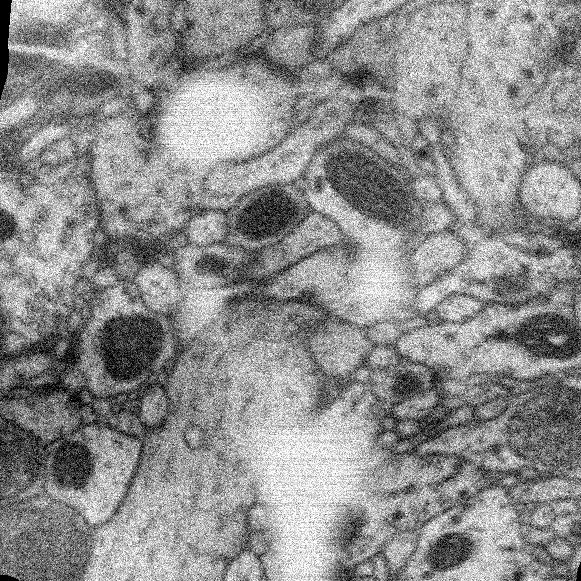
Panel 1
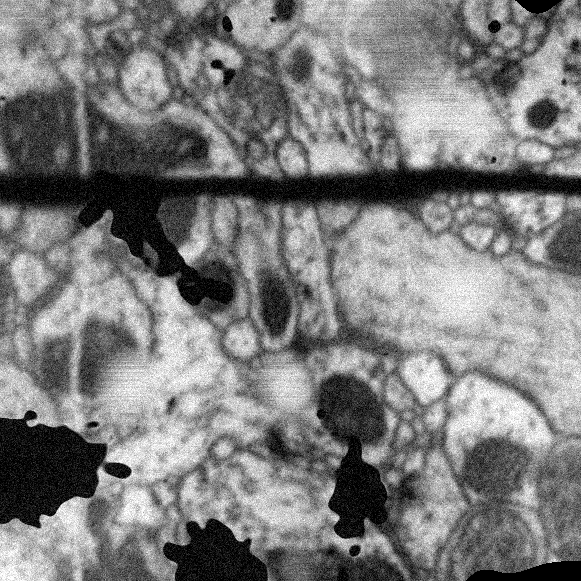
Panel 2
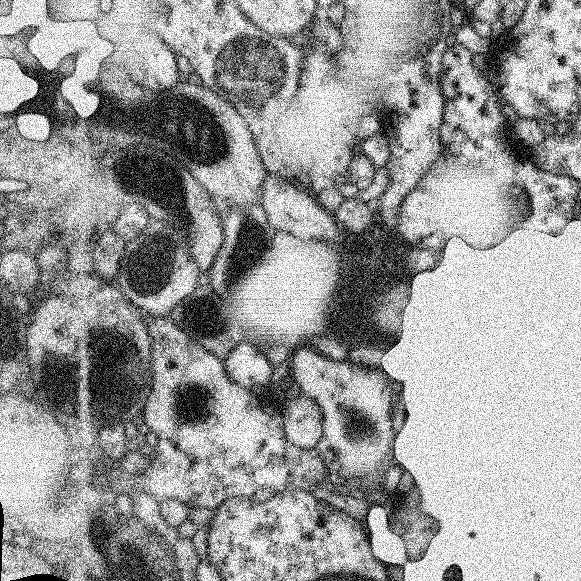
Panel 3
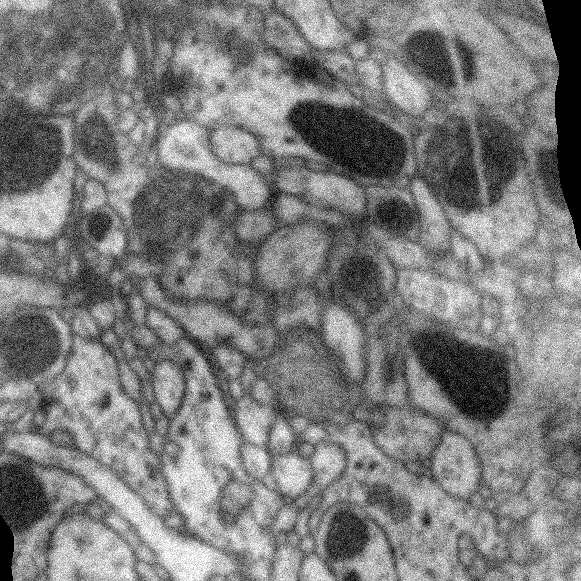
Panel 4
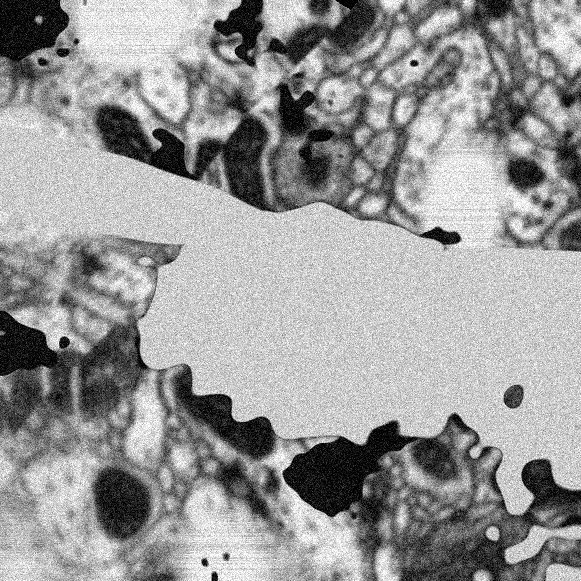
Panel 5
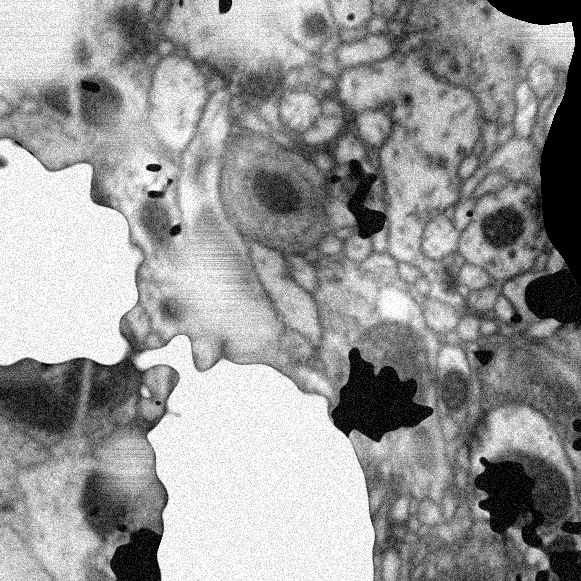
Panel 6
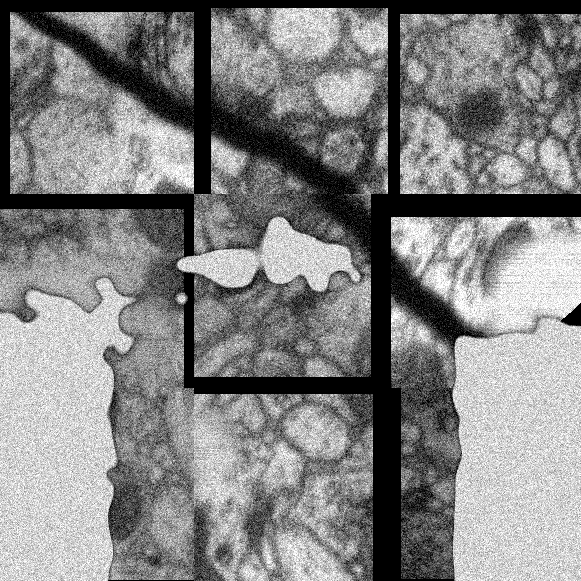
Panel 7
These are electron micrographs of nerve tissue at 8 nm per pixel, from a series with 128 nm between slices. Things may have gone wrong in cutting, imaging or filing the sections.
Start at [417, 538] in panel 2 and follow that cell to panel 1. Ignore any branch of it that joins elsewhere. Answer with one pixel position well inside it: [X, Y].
[51, 416]

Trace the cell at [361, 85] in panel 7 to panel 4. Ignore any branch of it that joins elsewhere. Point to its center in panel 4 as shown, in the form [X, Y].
[189, 561]

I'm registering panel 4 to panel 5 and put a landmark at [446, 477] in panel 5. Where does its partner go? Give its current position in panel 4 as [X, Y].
[100, 146]

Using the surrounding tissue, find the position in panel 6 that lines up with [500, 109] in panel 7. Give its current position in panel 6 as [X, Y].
[512, 75]

